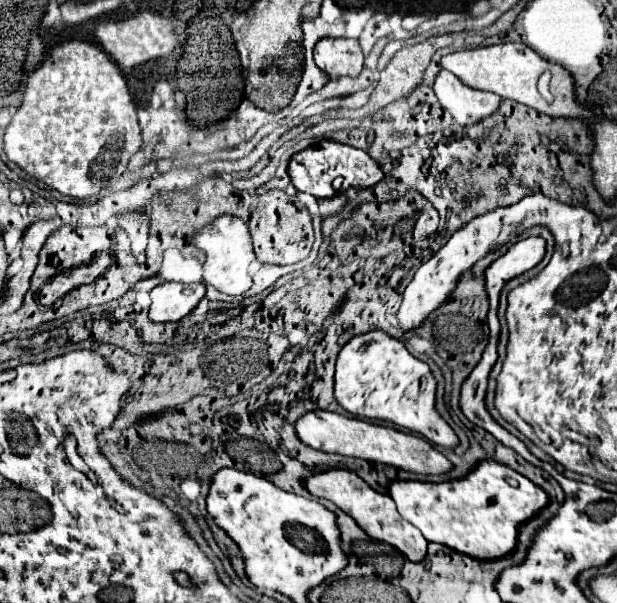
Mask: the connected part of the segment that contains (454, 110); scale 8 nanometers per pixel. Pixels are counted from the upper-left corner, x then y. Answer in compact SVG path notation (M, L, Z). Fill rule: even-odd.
M440 70L434 82L434 92L440 104L460 126L474 126L482 122L484 118L492 116L502 102L502 98L492 92L482 92L466 86L448 70Z

